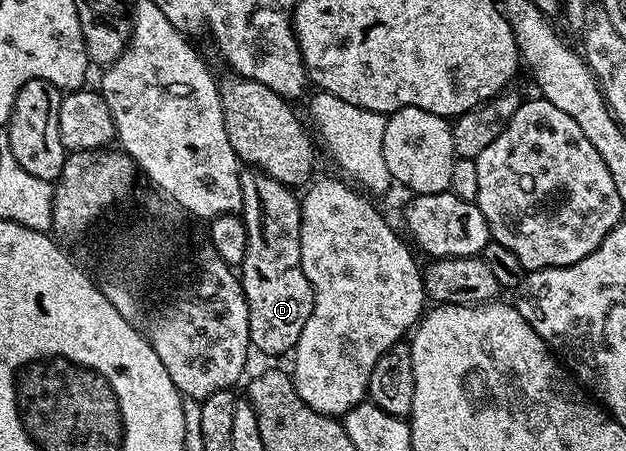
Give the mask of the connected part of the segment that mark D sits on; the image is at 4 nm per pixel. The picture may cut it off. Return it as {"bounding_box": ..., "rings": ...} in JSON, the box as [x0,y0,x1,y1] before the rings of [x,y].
{"bounding_box":[240,167,314,357],"rings":[[[253,167],[242,169],[240,187],[240,216],[248,231],[248,247],[240,266],[240,280],[248,303],[250,344],[266,357],[278,357],[294,350],[314,306],[314,292],[300,263],[300,197],[291,186]]]}

